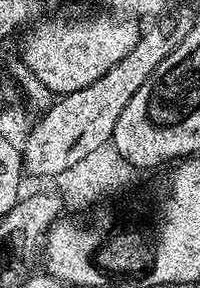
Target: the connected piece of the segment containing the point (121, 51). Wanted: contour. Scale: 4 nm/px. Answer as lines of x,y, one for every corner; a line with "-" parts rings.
132,19
76,21
73,25
44,20
37,20
23,34
24,42
18,53
26,67
55,95
82,91
82,87
90,87
94,79
102,79
106,71
110,71
122,59
126,59
126,55
130,55
142,32
141,26
136,26
139,24

